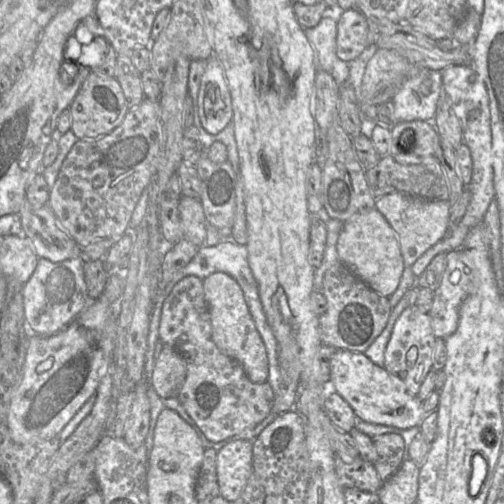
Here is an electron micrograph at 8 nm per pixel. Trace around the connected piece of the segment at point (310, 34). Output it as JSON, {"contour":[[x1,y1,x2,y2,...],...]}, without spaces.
{"contour":[[329,16,312,28,305,28,304,33,314,50,316,70,331,72,337,57,338,22]]}

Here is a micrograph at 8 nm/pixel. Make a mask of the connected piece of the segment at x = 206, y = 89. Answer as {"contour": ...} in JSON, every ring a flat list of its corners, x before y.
{"contour":[[214,55,207,60,201,77,197,105,201,124,210,134,218,134,232,121,229,88,223,67]]}

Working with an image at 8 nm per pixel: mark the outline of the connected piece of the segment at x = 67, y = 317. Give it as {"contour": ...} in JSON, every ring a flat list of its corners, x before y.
{"contour":[[39,258,34,273,23,285,26,325,30,332,42,337,52,336,63,330,94,301,87,291,84,262,80,258,62,262]]}

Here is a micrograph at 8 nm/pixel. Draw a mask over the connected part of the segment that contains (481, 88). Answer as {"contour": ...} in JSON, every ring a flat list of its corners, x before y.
{"contour":[[470,64,451,65,441,72,443,95,452,102,453,110,461,123,463,143,468,146,473,163,472,179,467,187,470,202,466,213,458,227,450,233,447,232,444,237,444,242,449,244,451,250,456,250,462,248,467,234,483,221,490,203,495,200,491,114,486,85]]}

